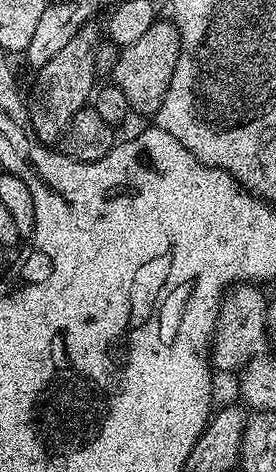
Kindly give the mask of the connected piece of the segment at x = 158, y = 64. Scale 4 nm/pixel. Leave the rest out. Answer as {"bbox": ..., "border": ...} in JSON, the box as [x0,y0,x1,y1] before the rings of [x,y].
{"bbox":[110,21,179,116],"border":[[[156,21],[145,33],[145,37],[133,41],[133,45],[122,48],[117,57],[116,67],[113,69],[110,78],[113,80],[113,86],[121,89],[125,93],[132,112],[137,116],[154,116],[157,109],[161,109],[161,101],[165,101],[165,93],[169,89],[169,81],[173,81],[173,69],[177,69],[177,57],[179,56],[179,31],[175,24],[170,21]]]}

